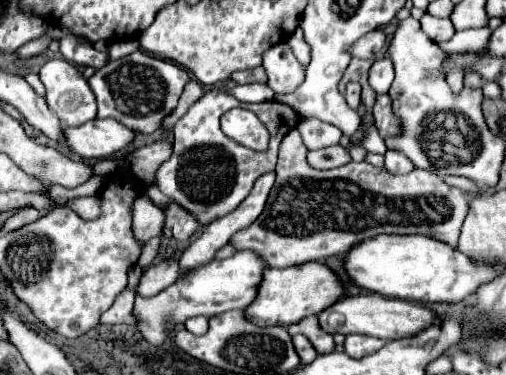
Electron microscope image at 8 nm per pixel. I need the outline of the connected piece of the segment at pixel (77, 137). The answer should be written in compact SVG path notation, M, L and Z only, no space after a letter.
M93 119L83 127L63 127L67 147L85 159L107 159L121 151L135 131L123 127L115 119Z

